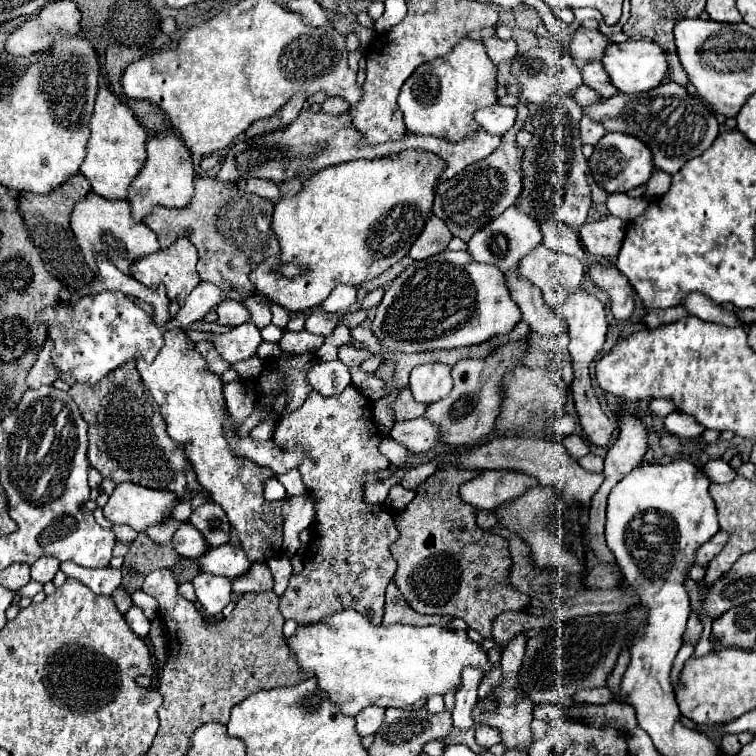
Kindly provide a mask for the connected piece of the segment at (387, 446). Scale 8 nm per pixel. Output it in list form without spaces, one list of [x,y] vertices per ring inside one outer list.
[[[384,438],[378,446],[380,454],[384,454],[392,466],[402,466],[408,460],[408,452],[404,450],[404,446],[400,446],[398,442],[394,442],[392,438]]]

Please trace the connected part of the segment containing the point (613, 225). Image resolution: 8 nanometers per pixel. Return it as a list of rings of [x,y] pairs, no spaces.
[[[606,218],[598,222],[586,222],[580,228],[580,242],[586,252],[600,256],[600,258],[612,258],[616,256],[616,246],[620,238],[624,236],[626,224],[622,218]]]

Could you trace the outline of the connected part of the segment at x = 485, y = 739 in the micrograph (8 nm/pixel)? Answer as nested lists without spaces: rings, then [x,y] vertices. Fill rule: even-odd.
[[[479,725],[476,726],[475,729],[475,739],[482,748],[490,748],[490,746],[494,746],[494,744],[498,744],[502,738],[500,738],[500,732],[498,732],[498,728],[492,728],[492,726],[488,725]]]

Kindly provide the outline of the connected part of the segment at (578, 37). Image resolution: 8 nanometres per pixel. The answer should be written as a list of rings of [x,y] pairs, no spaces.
[[[578,28],[574,30],[574,34],[570,36],[570,42],[568,42],[568,52],[570,56],[574,58],[576,64],[586,64],[586,62],[594,62],[594,60],[600,60],[602,54],[604,54],[604,48],[608,46],[610,42],[602,38],[602,34],[598,32],[592,32],[592,30],[586,30],[586,28]]]

